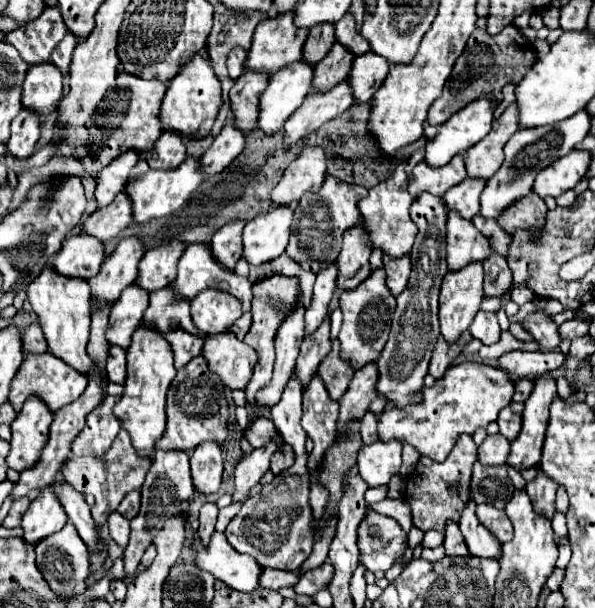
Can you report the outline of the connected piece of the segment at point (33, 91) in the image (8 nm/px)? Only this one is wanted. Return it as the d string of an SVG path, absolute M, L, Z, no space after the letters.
M39 64L29 68L23 82L23 108L33 110L41 116L57 110L63 94L63 80L63 72L53 64Z

